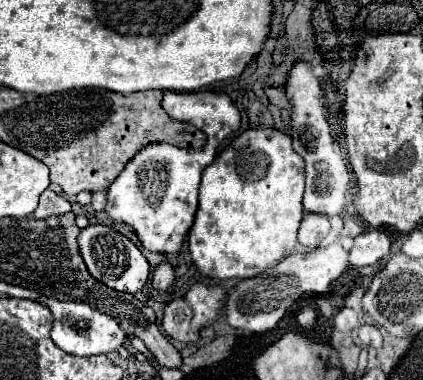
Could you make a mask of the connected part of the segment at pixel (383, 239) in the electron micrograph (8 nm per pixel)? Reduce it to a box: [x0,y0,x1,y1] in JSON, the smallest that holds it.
[349,229,391,265]

